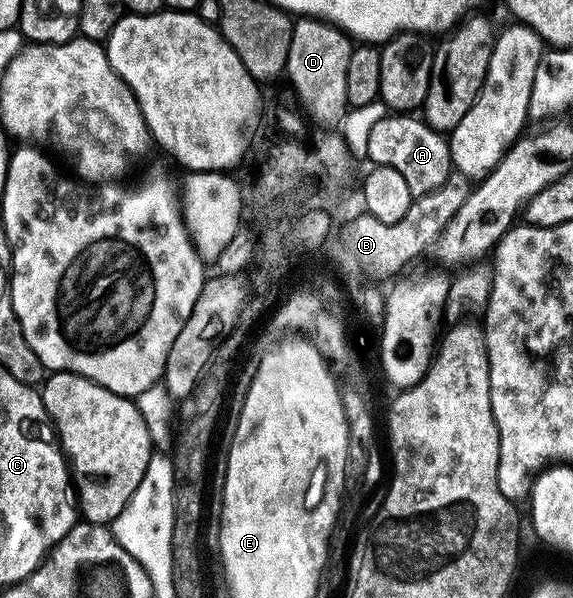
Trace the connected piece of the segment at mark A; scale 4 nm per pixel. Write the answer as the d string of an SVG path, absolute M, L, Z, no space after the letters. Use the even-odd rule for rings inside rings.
M408 112L389 113L378 120L374 128L370 128L367 161L372 166L394 168L406 179L413 196L429 194L442 188L454 172L447 137L441 131L430 128L423 117Z

